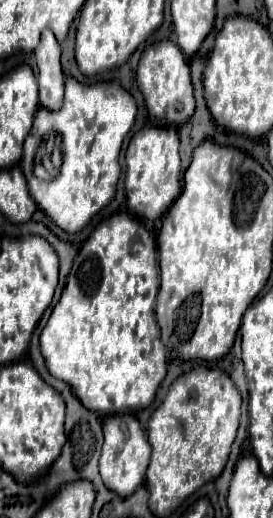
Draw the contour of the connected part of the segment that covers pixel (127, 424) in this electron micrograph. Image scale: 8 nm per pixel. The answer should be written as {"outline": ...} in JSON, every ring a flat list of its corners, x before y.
{"outline":[[119,413,119,415,107,417,103,421,103,435,105,435,105,443,103,443,101,459,99,459,103,483,107,485,107,489,119,493,121,497,129,497,137,489,137,485,143,483,145,471,149,465,151,447,147,445,147,435,141,429,135,415,131,413]]}

